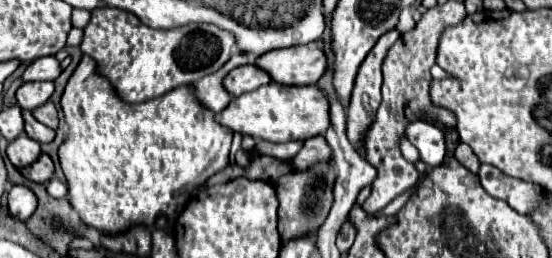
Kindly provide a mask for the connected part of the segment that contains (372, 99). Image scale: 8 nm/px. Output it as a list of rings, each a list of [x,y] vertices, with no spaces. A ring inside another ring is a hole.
[[[391,30],[387,34],[383,34],[379,38],[379,42],[373,46],[373,50],[369,52],[369,56],[365,58],[365,62],[359,68],[359,74],[355,78],[355,88],[351,94],[351,104],[347,108],[347,138],[353,144],[353,148],[357,150],[357,154],[361,158],[365,158],[365,148],[359,146],[361,144],[361,134],[365,134],[365,130],[369,130],[369,126],[373,124],[373,118],[377,114],[377,108],[381,104],[381,82],[383,82],[383,74],[381,74],[381,66],[385,60],[385,54],[389,52],[389,46],[393,46],[393,42],[397,42],[401,34],[397,30]]]

